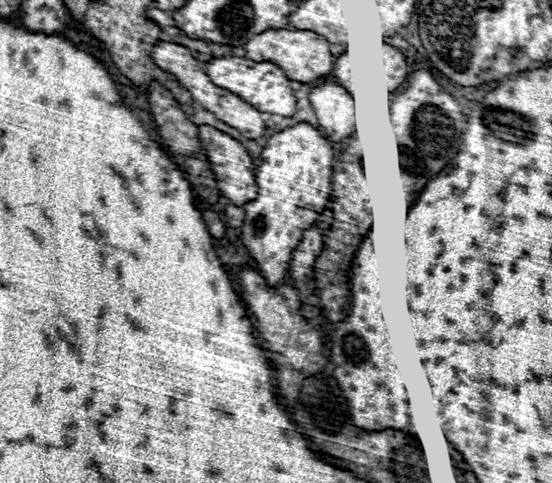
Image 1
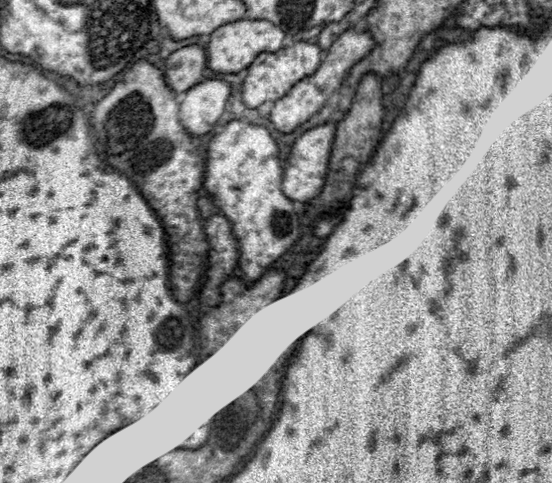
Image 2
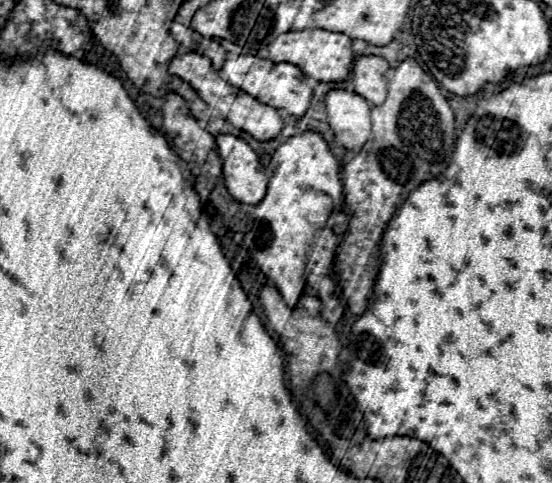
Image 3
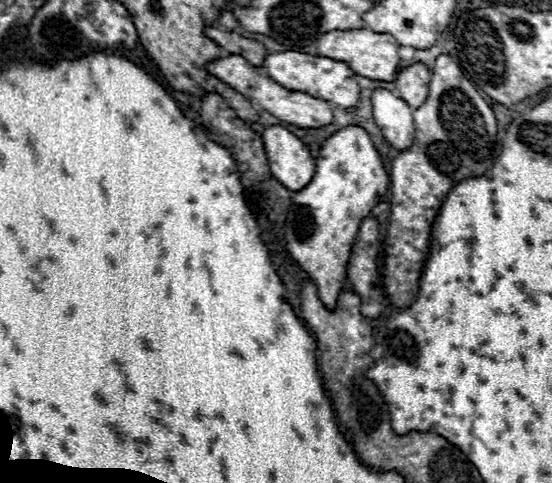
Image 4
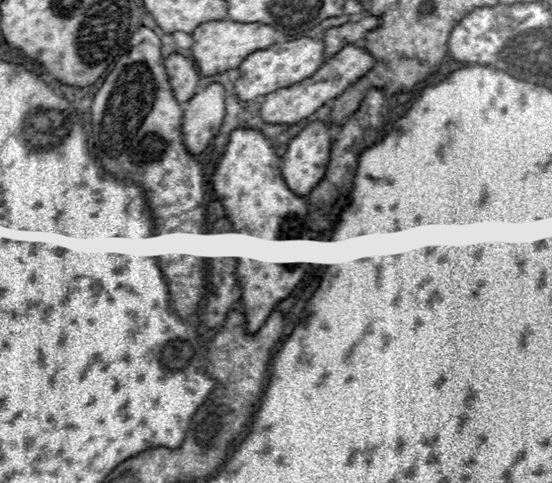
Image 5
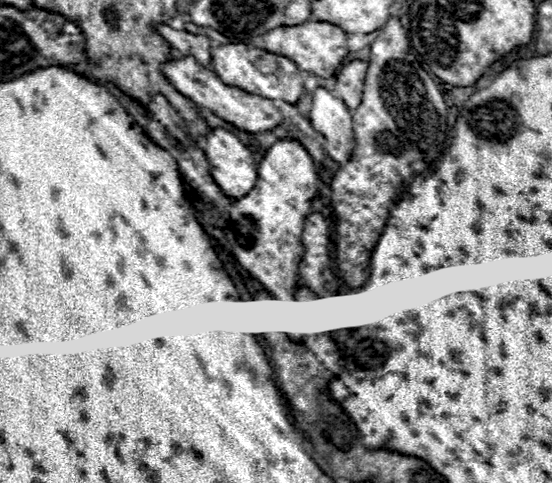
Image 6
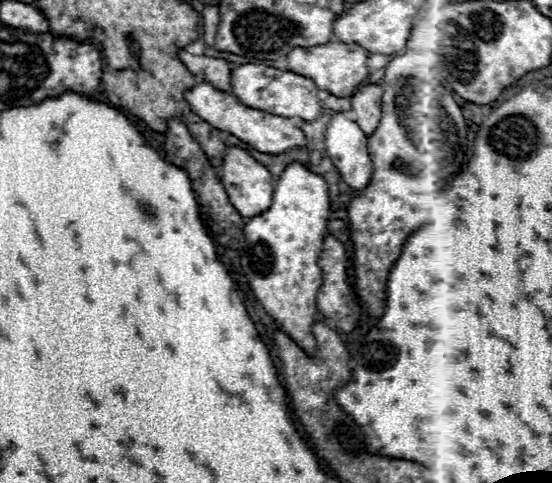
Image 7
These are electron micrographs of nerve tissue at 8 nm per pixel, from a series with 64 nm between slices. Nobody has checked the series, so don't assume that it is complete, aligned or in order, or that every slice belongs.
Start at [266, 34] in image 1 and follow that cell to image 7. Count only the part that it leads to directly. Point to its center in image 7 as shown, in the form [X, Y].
[337, 67]

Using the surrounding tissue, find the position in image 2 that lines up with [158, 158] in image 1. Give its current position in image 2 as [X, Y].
[384, 159]

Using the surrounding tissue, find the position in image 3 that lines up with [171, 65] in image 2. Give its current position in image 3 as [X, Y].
[385, 70]

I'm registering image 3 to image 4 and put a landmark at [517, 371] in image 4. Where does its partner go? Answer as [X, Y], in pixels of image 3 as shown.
[491, 373]

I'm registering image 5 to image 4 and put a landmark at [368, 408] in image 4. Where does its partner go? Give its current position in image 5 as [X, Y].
[210, 418]

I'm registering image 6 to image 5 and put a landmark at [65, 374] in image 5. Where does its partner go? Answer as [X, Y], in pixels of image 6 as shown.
[478, 364]

